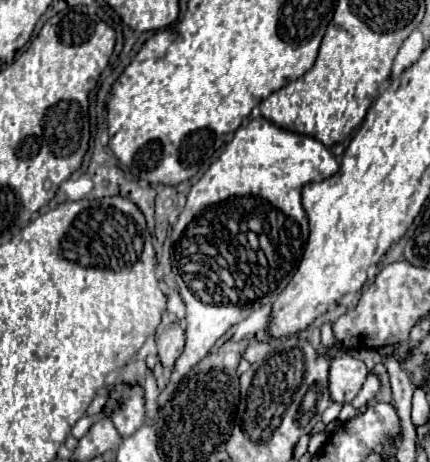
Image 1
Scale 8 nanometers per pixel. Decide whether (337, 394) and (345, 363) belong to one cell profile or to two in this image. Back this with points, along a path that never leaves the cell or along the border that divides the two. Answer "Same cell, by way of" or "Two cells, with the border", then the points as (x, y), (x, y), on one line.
Same cell, by way of (338, 363)

